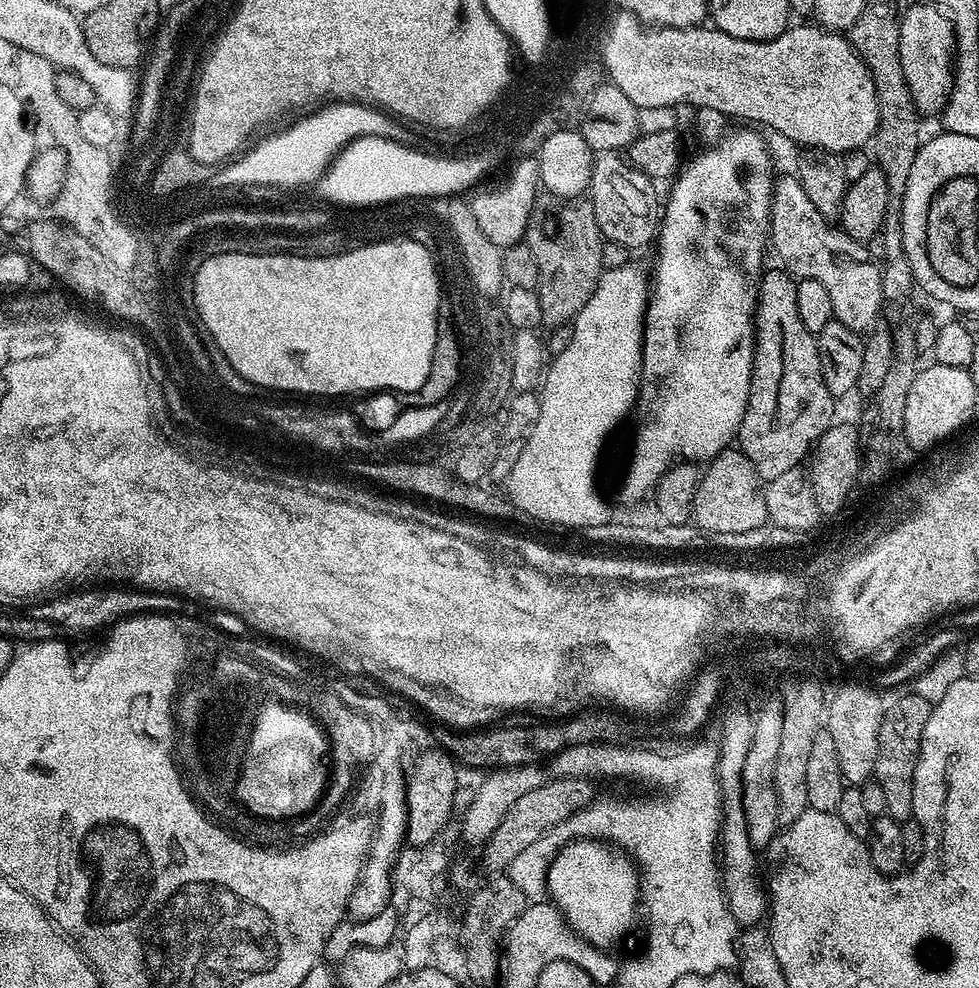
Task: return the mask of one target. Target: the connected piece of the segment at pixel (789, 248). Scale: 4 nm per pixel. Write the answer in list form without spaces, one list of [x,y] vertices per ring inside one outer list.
[[[795,175],[775,181],[770,221],[770,244],[776,247],[785,269],[800,280],[822,282],[830,294],[830,306],[835,319],[841,320],[850,330],[861,334],[877,327],[880,304],[885,303],[884,283],[880,277],[882,268],[868,257],[861,241],[833,226],[825,216],[818,214],[814,202],[806,198],[799,179]]]

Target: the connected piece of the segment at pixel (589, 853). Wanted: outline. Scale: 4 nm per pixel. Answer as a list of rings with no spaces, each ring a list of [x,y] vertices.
[[[576,838],[564,845],[548,865],[546,892],[551,903],[560,909],[561,915],[582,939],[604,950],[615,940],[620,940],[628,932],[632,919],[638,912],[640,894],[640,876],[635,863],[619,847],[609,846],[596,838]]]

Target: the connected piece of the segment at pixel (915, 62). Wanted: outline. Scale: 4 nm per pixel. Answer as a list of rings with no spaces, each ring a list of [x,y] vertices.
[[[935,3],[912,4],[908,9],[903,9],[900,18],[902,74],[906,78],[906,86],[910,90],[917,113],[943,113],[948,95],[952,92],[955,46],[956,35],[952,33],[952,21]]]

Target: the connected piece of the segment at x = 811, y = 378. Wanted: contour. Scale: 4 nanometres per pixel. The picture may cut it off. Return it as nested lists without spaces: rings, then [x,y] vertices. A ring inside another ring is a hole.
[[[787,271],[763,273],[758,285],[758,303],[754,309],[754,355],[752,357],[752,385],[748,395],[748,409],[740,423],[738,448],[752,463],[761,481],[767,482],[794,470],[805,463],[814,445],[825,430],[834,423],[834,398],[822,378],[820,351],[813,332],[802,326],[796,301],[797,281]]]

